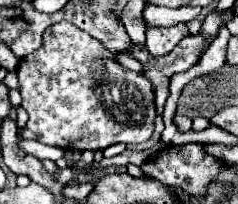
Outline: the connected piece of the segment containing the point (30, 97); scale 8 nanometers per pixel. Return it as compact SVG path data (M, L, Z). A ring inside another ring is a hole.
M59 22L43 32L43 44L39 50L31 52L17 66L19 92L23 96L21 106L27 110L29 120L21 130L21 138L37 140L41 144L57 146L63 150L95 150L107 148L111 144L139 144L153 134L155 120L155 94L151 80L145 74L131 72L117 62L115 52L107 52L99 40L87 36L71 22Z

